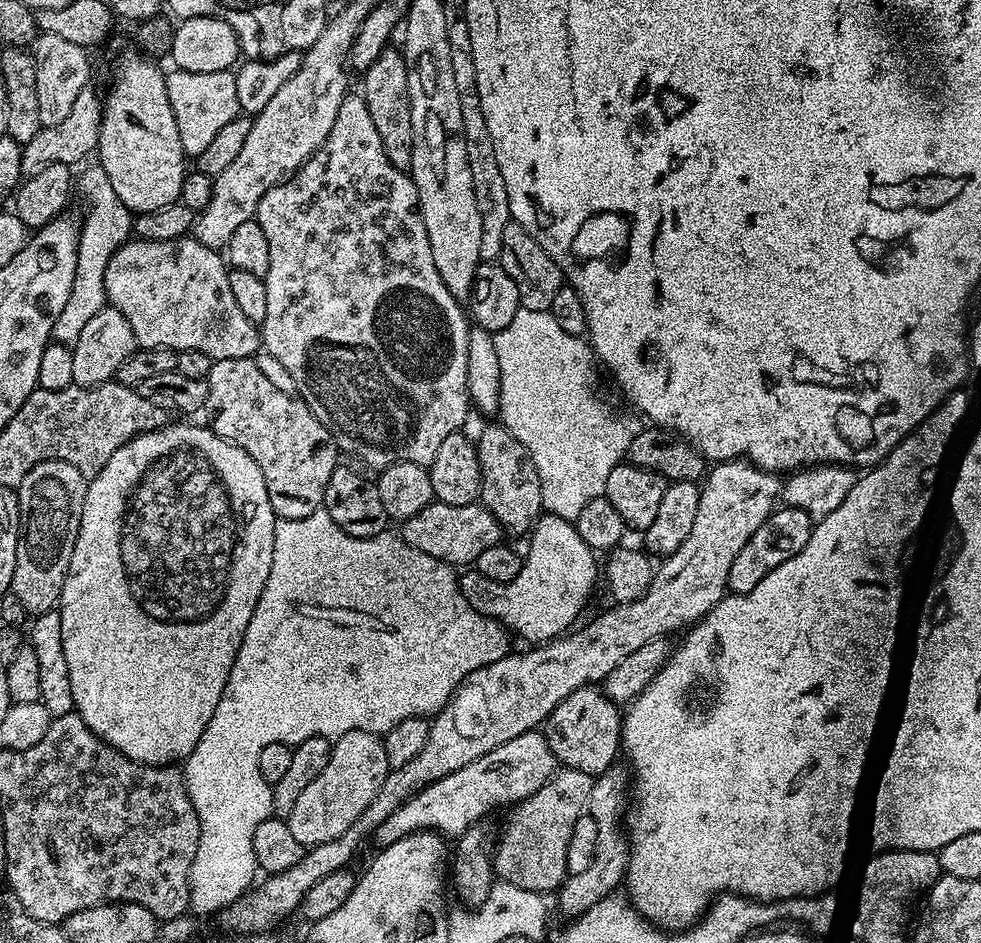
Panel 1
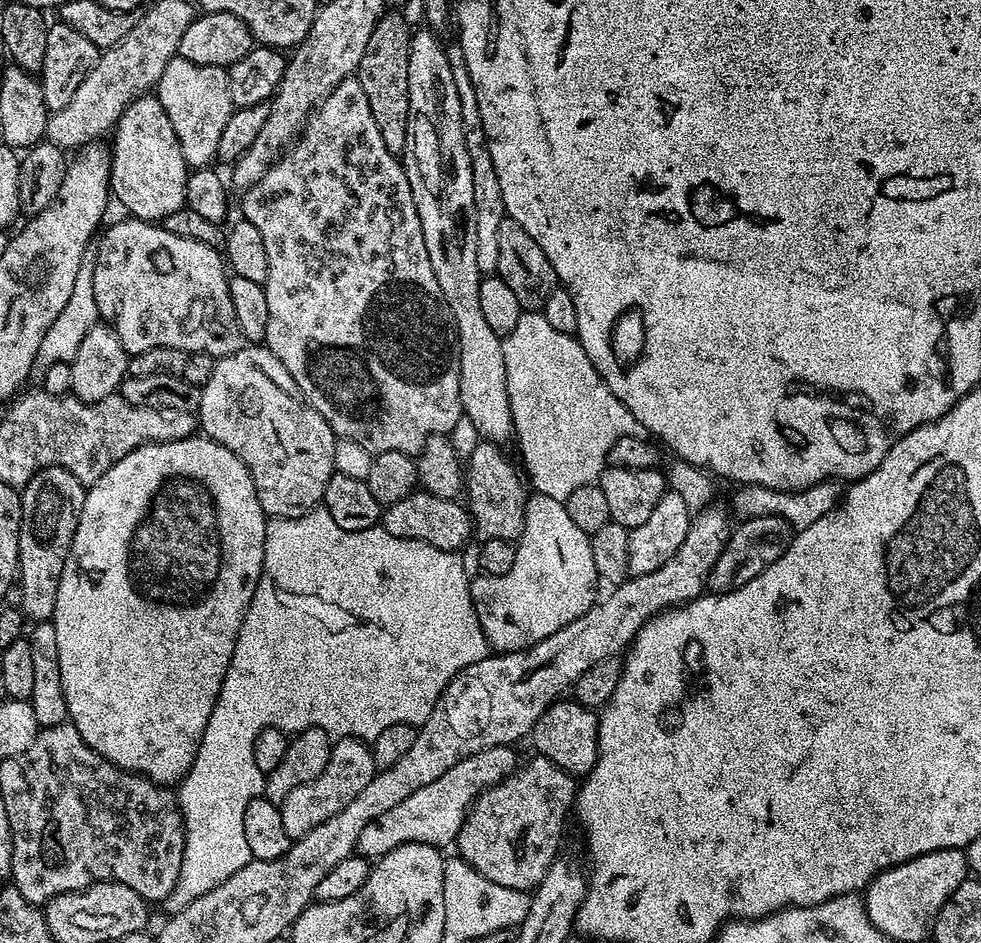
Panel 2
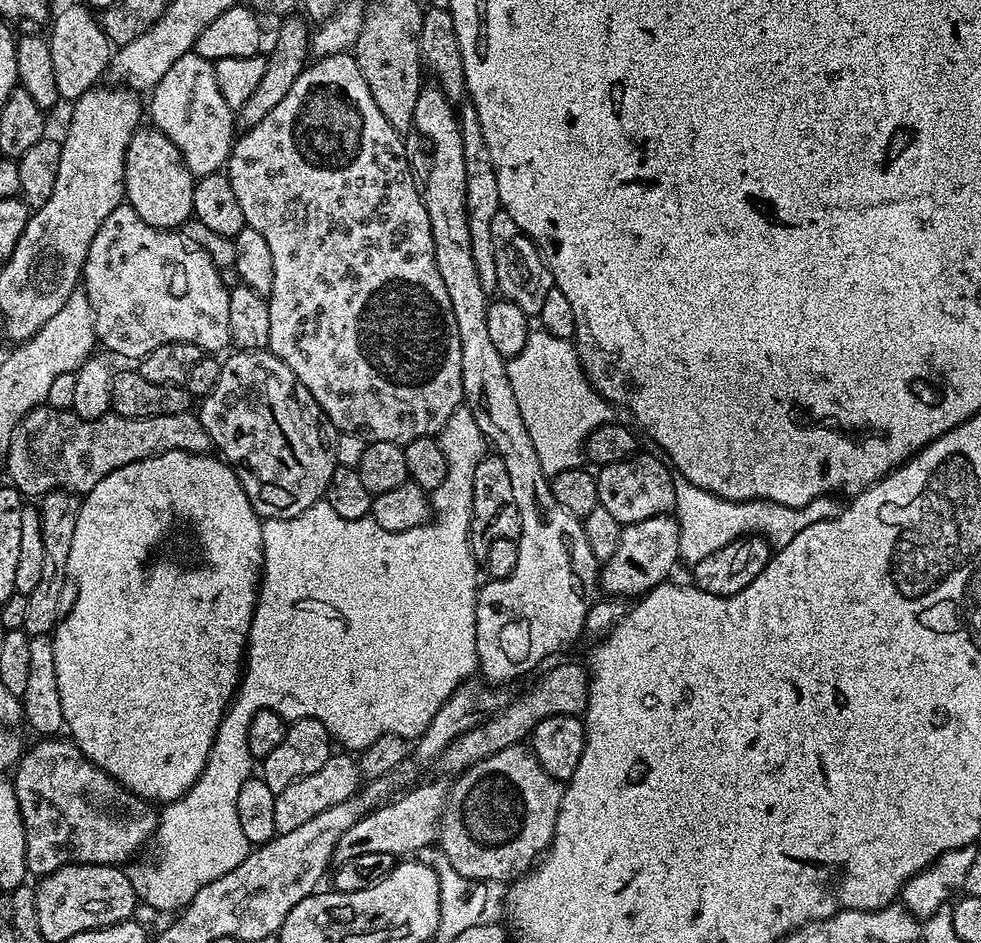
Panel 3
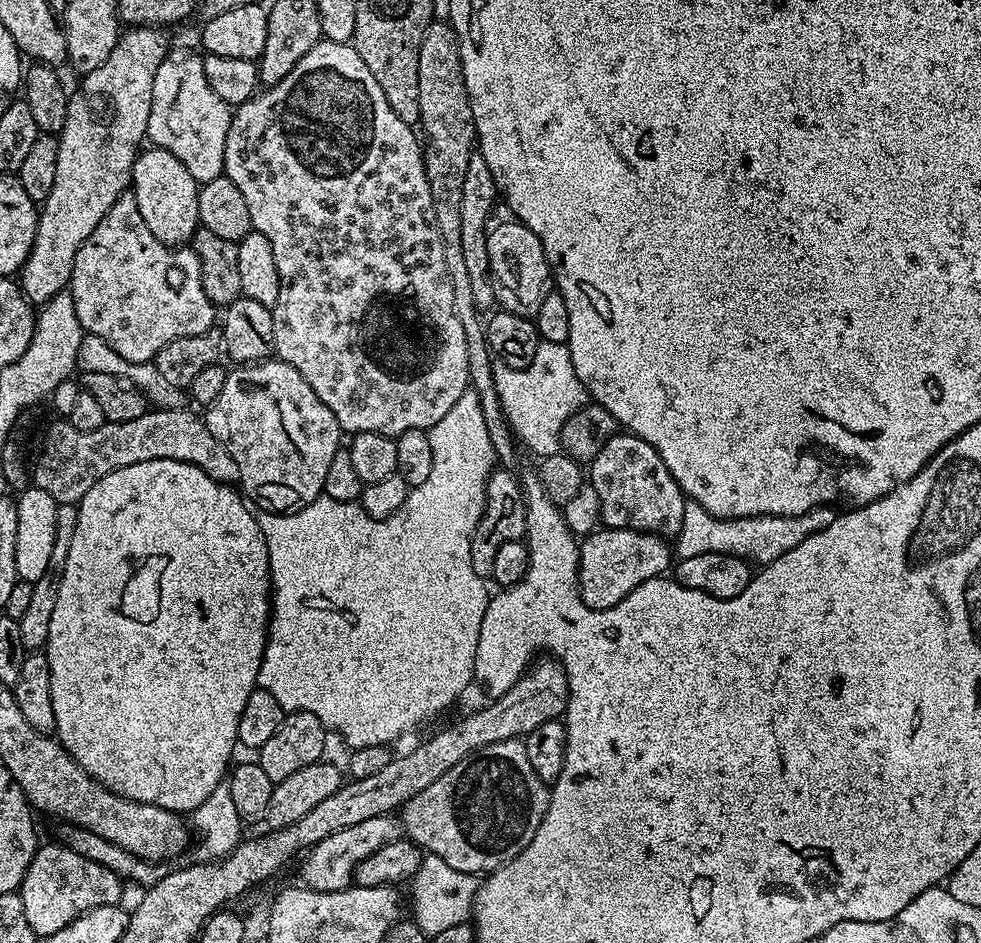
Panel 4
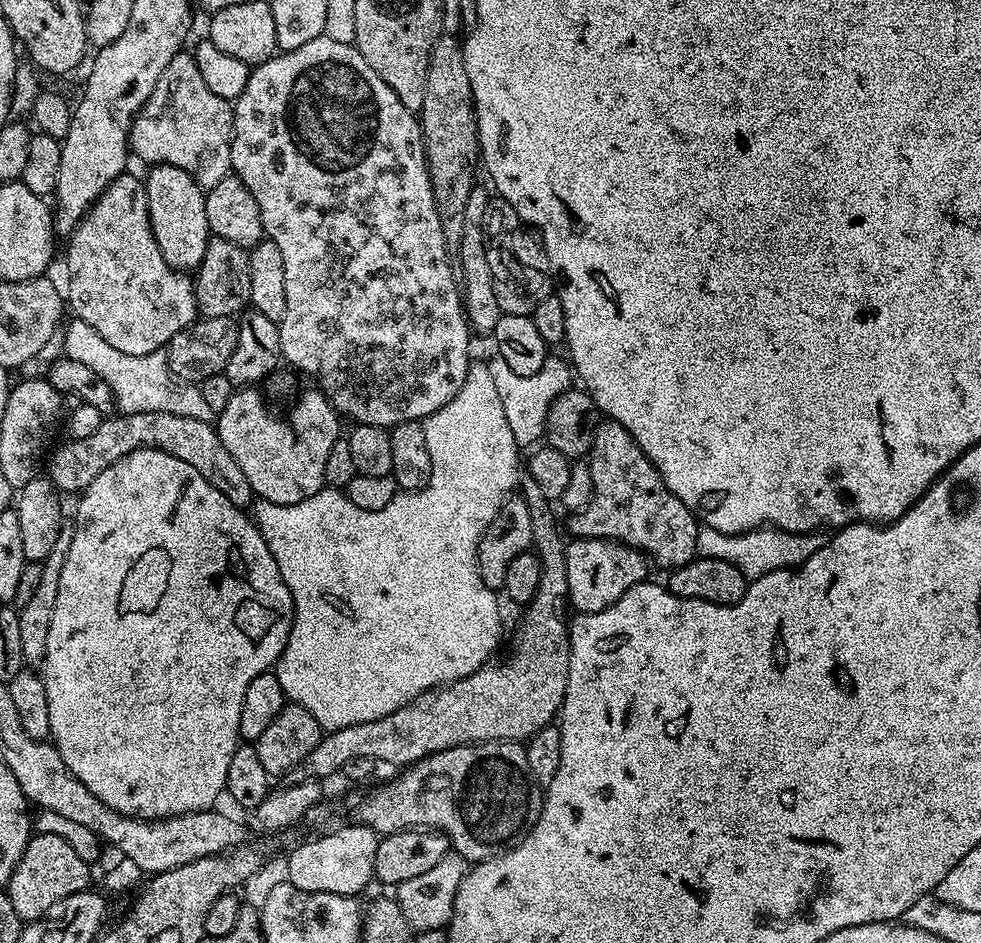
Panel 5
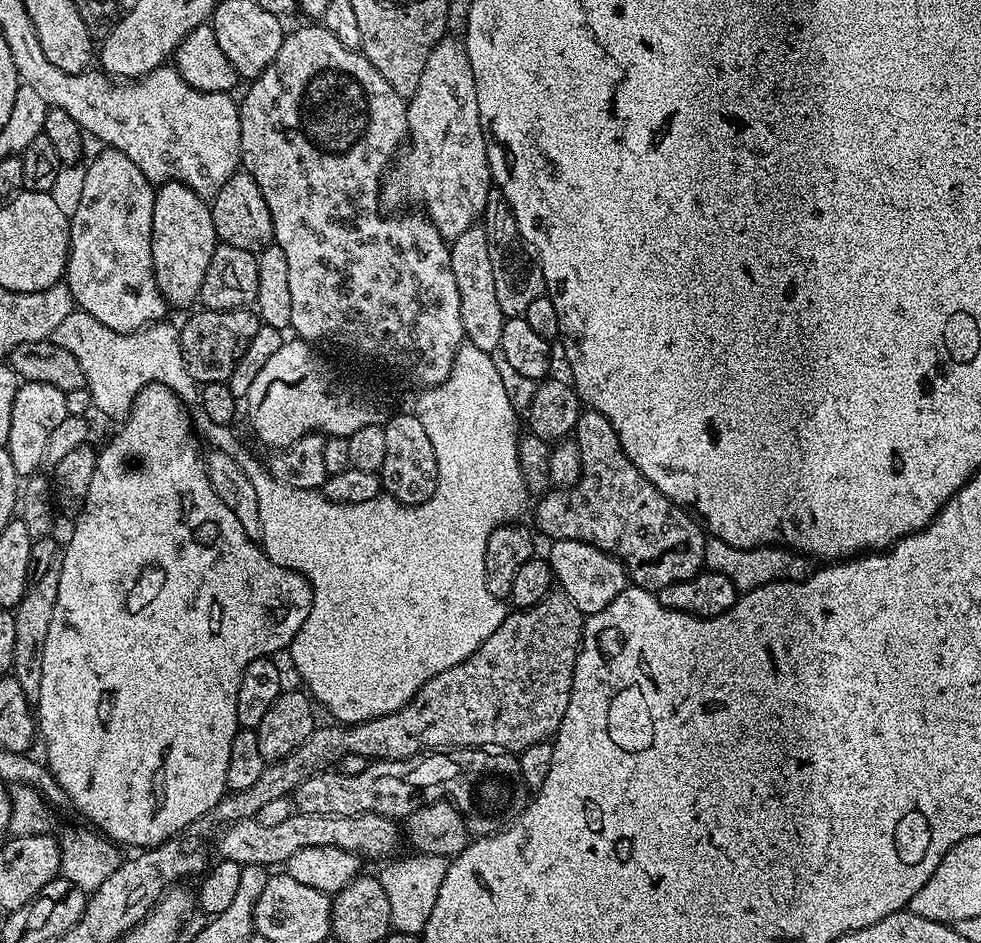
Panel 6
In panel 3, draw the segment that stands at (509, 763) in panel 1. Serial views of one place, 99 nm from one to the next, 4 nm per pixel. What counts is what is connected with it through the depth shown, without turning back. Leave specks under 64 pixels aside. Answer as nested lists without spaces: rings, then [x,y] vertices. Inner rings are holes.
[[[440,780],[433,784],[419,784],[409,787],[403,794],[389,799],[354,822],[354,826],[350,826],[350,830],[346,830],[342,838],[338,838],[335,859],[349,860],[358,858],[358,854],[390,854],[404,858],[409,854],[416,854],[419,848],[426,847],[431,840],[433,843],[438,836],[440,815],[448,797],[449,785]]]

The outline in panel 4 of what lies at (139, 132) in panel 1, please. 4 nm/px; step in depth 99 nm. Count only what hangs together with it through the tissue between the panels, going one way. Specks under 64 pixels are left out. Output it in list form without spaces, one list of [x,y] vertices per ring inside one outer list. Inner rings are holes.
[[[148,146],[137,155],[132,167],[130,191],[136,195],[138,214],[142,214],[146,227],[154,238],[158,238],[158,242],[169,246],[187,245],[201,226],[198,214],[200,184],[192,177],[190,170],[186,170],[186,166],[170,154],[170,150]]]

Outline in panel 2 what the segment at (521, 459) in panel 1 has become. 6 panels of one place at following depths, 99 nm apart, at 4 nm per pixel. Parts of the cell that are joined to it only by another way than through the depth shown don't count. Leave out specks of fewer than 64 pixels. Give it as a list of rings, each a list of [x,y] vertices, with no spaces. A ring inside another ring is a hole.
[[[482,442],[466,458],[466,507],[475,535],[480,536],[481,541],[519,541],[526,522],[526,502],[530,492],[521,469],[508,461],[504,451],[501,445]]]

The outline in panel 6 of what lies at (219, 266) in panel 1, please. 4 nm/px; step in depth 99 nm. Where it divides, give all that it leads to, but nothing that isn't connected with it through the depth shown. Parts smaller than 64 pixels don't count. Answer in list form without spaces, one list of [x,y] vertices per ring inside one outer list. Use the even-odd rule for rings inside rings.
[[[107,146],[88,164],[84,172],[84,181],[80,184],[80,197],[76,200],[76,209],[71,209],[70,246],[68,247],[68,270],[66,283],[75,307],[90,314],[102,326],[115,332],[137,332],[165,319],[170,305],[164,301],[164,295],[158,290],[152,265],[152,223],[154,222],[154,198],[156,188],[117,148]]]

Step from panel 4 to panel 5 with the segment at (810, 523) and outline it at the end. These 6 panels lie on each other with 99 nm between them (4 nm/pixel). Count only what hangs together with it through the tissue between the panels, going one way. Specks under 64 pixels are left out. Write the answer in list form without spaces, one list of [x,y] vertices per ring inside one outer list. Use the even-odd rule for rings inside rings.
[[[771,526],[751,528],[749,532],[738,534],[722,534],[713,528],[701,527],[696,533],[696,550],[699,555],[706,558],[722,558],[722,562],[730,562],[730,566],[738,566],[738,570],[742,570],[742,574],[749,582],[762,578],[766,574],[774,574],[774,570],[798,567],[824,543],[826,543],[826,536],[820,530],[787,532]]]

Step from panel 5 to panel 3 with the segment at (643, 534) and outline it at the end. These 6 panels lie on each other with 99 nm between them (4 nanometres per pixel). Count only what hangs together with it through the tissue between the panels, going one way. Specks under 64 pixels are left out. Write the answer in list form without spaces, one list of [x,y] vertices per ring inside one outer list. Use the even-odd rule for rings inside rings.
[[[637,454],[599,469],[596,476],[599,507],[618,518],[621,526],[655,516],[667,516],[675,509],[673,469],[659,455],[656,456]]]

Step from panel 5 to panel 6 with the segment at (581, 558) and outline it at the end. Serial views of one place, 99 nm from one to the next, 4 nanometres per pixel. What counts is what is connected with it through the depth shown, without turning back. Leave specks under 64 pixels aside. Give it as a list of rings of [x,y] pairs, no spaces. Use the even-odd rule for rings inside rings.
[[[554,540],[547,546],[546,559],[552,568],[553,581],[585,617],[606,610],[606,606],[610,606],[610,602],[614,602],[614,598],[618,598],[618,594],[629,587],[628,571],[624,568],[624,563],[598,550],[598,546],[590,546],[581,540]]]

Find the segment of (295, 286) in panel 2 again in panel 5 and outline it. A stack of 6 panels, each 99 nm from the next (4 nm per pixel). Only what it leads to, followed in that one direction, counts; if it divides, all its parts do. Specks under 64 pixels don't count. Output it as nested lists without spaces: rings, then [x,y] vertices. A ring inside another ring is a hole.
[[[325,35],[314,38],[314,42],[306,42],[306,46],[298,46],[296,50],[280,52],[270,57],[266,62],[255,65],[249,71],[246,90],[242,90],[242,94],[234,102],[232,110],[230,162],[232,163],[232,172],[244,183],[246,190],[250,190],[250,194],[254,194],[254,202],[258,202],[258,214],[262,214],[265,237],[272,240],[274,246],[278,246],[278,250],[282,254],[282,263],[286,269],[286,314],[278,321],[280,326],[280,354],[283,363],[285,365],[293,364],[298,371],[305,372],[308,376],[313,376],[320,383],[317,384],[319,391],[324,393],[324,397],[331,402],[337,413],[344,418],[349,416],[352,422],[356,424],[369,424],[370,426],[391,430],[402,422],[410,422],[411,420],[422,422],[430,414],[442,410],[442,406],[446,406],[446,402],[450,402],[450,398],[454,398],[454,394],[458,394],[458,390],[468,373],[470,363],[468,336],[470,337],[470,329],[468,318],[464,314],[462,292],[458,287],[458,278],[451,272],[452,260],[447,254],[446,238],[442,234],[442,223],[439,222],[438,214],[436,213],[434,190],[428,173],[427,158],[424,156],[423,130],[420,127],[419,119],[414,113],[406,110],[406,106],[402,106],[402,102],[398,102],[398,94],[394,94],[394,90],[390,90],[390,86],[386,86],[386,82],[382,82],[382,78],[378,78],[378,74],[374,74],[374,70],[370,70],[370,62],[366,62],[366,58],[362,58],[362,54],[353,45],[334,42],[334,38]]]

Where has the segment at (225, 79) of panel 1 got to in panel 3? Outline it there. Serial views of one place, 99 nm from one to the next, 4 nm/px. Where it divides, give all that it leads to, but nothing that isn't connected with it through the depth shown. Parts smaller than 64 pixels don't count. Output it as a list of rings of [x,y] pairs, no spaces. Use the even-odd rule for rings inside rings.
[[[195,50],[182,54],[182,58],[178,58],[166,74],[162,74],[150,96],[151,123],[166,134],[174,146],[178,146],[193,177],[209,176],[227,165],[234,143],[234,110],[226,106],[226,98],[222,98],[218,91],[213,61],[202,58]]]

